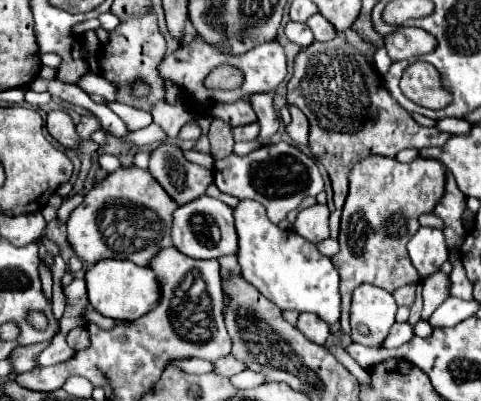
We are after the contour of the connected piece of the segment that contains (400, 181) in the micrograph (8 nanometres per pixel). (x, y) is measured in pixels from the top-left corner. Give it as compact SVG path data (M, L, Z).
M372 155L354 165L350 173L350 193L340 221L340 251L332 257L332 263L340 275L342 333L350 335L350 301L358 285L370 283L392 293L402 285L418 283L418 273L414 273L406 245L418 231L418 217L422 213L430 213L442 193L444 169L434 159L418 157L410 163L400 163L390 157Z

